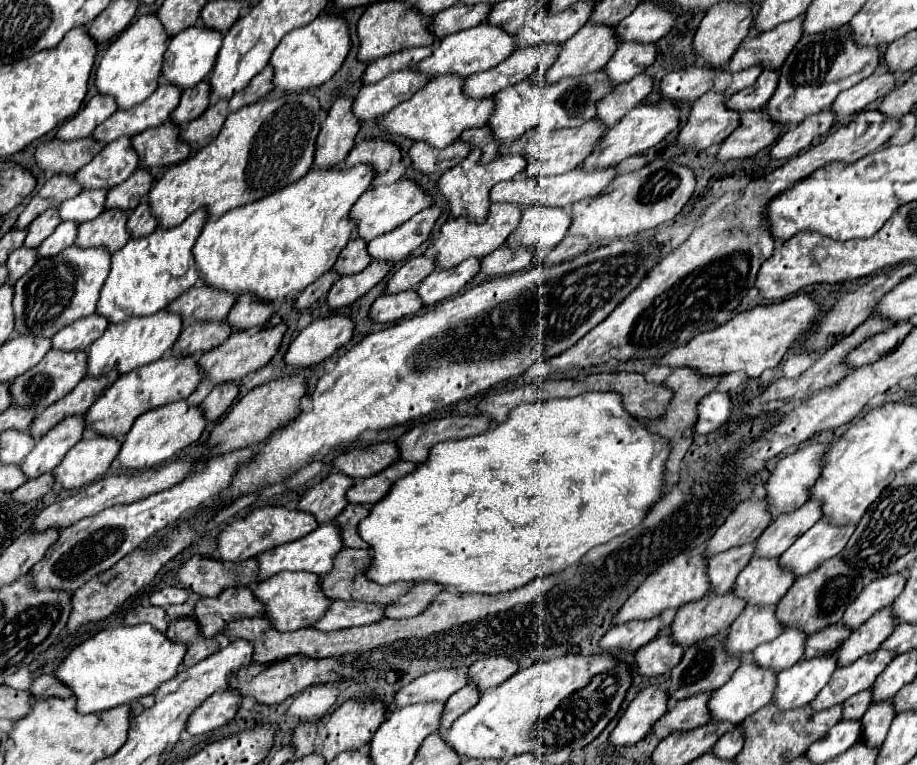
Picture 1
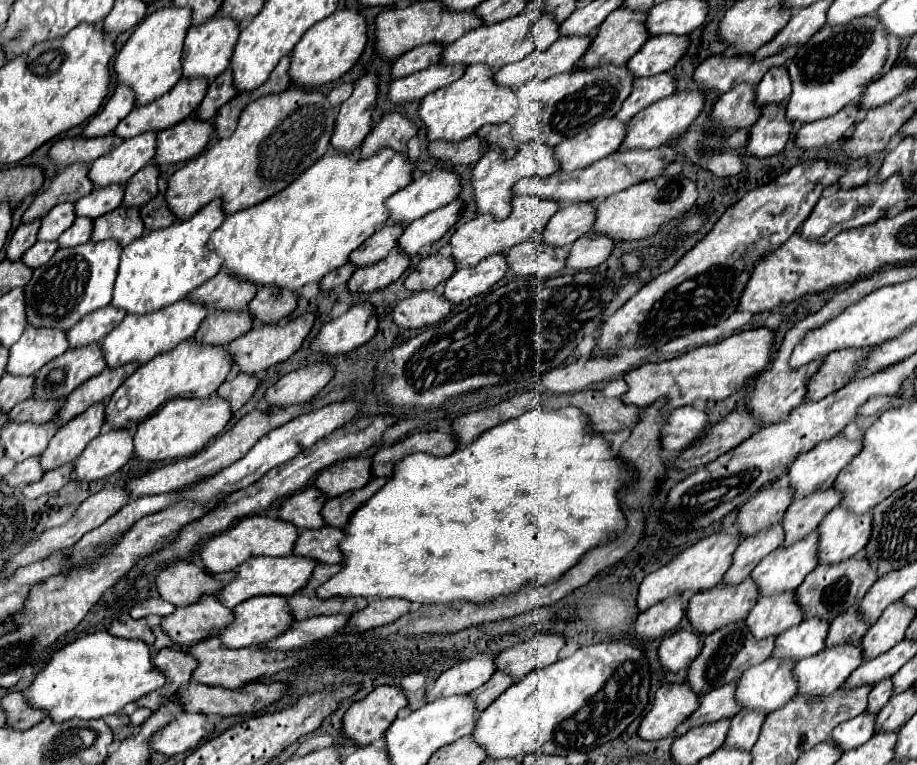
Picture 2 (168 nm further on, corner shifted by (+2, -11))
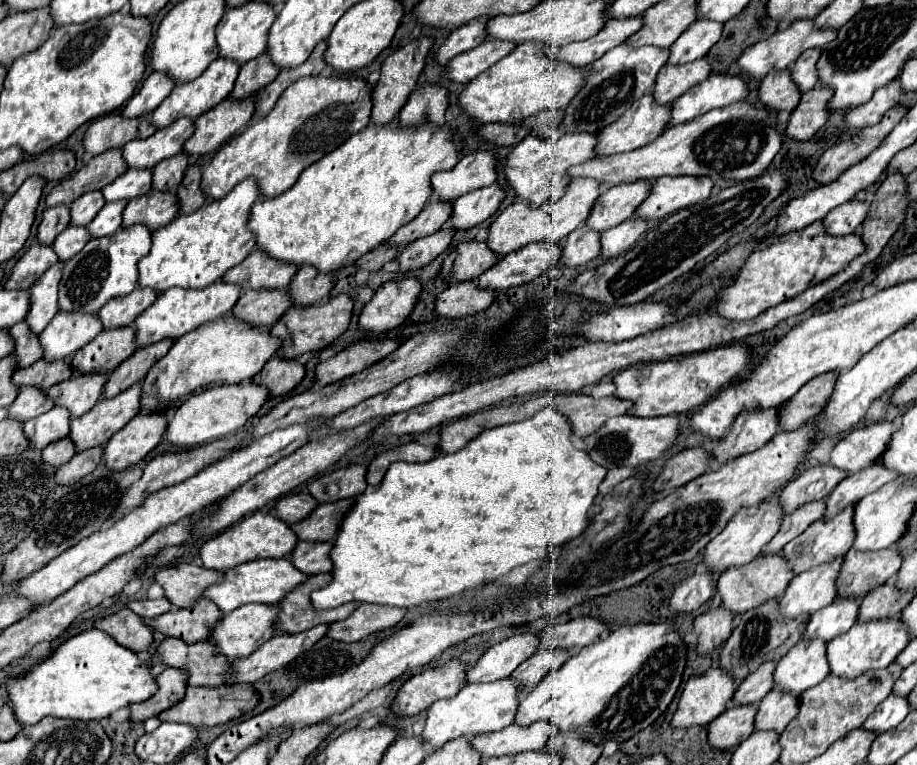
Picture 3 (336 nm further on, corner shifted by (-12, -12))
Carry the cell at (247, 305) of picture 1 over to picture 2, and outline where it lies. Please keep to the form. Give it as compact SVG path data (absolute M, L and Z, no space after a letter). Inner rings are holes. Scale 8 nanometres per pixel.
M258 288L248 312L260 324L278 324L296 308L294 292L272 292L272 288Z

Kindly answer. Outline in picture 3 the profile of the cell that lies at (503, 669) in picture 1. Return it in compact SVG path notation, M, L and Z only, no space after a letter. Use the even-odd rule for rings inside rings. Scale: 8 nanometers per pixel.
M576 617L576 619L568 621L568 623L564 623L564 625L556 625L556 627L548 629L548 631L544 631L542 633L542 645L540 645L540 649L542 647L544 649L546 647L568 647L570 651L580 651L582 647L594 643L608 627L610 627L608 623L604 623L600 619L594 619L594 617Z

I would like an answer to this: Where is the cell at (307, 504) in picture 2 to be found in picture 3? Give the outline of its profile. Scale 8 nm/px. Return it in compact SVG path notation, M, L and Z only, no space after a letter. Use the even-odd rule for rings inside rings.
M300 491L300 493L292 493L292 495L284 495L280 497L280 501L276 503L276 515L278 519L282 519L284 523L292 525L294 521L302 521L304 517L310 515L310 511L316 507L318 503L314 501L314 497L310 497L308 493Z

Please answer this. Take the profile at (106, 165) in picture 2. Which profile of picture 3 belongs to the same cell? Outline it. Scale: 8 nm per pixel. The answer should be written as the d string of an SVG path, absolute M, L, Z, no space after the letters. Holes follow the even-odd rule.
M182 117L172 125L158 129L146 139L134 139L124 145L124 159L128 167L134 169L152 169L166 157L174 157L182 151L186 139L194 133L194 119Z

